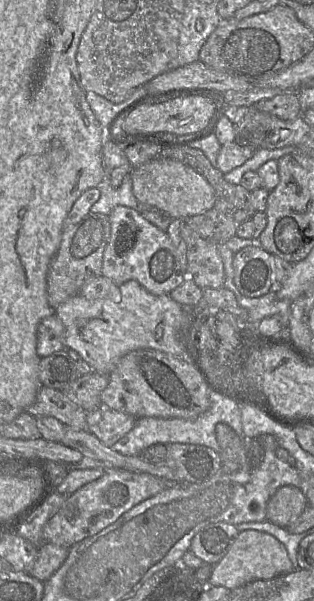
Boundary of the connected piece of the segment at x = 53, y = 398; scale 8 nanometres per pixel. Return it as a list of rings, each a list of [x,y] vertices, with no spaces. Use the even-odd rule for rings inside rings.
[[[41,386],[36,401],[27,408],[31,416],[51,416],[58,419],[65,427],[89,431],[87,411],[67,398],[61,391]]]

